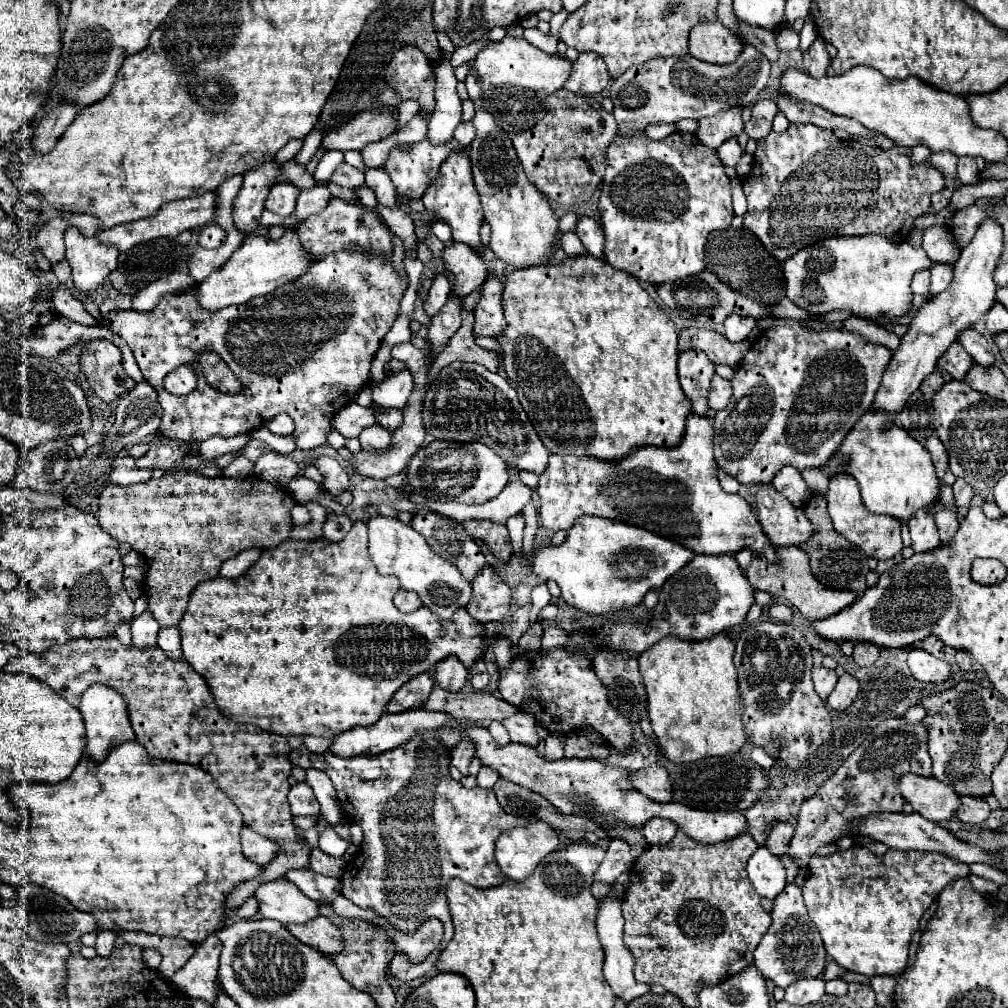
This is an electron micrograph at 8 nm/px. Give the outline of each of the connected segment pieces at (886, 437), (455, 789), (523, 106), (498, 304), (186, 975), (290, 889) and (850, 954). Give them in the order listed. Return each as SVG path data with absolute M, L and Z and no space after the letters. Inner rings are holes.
M870 409L860 417L854 429L840 445L840 455L820 467L826 475L842 469L840 461L848 461L848 473L858 481L864 505L876 515L888 515L898 521L908 521L918 509L932 509L940 499L940 479L936 477L930 453L914 441L902 427L886 427L888 415Z
M436 731L420 733L416 751L398 747L398 749L380 753L378 756L342 758L332 753L316 755L316 753L310 753L304 745L300 745L298 749L290 751L290 763L300 765L302 769L324 771L334 783L344 821L348 823L356 821L364 831L364 841L360 845L358 857L352 863L348 863L344 869L344 875L340 881L342 895L352 903L356 903L358 907L372 909L378 915L386 917L388 923L402 933L414 933L426 919L436 917L444 925L442 943L448 943L452 937L452 921L448 915L448 905L442 905L442 901L446 901L444 891L450 879L458 877L480 889L502 885L504 877L494 861L494 843L502 831L510 829L516 823L514 821L516 817L502 811L492 789L480 789L480 787L466 789L450 777L448 773L450 759L446 757L448 749L436 739L436 735L438 735ZM424 783L430 783L434 787L426 787L426 793L424 793L424 787L422 787ZM380 837L384 837L384 857L388 857L388 871L380 871Z
M506 35L500 43L490 43L484 51L480 51L472 63L472 69L476 69L482 79L484 107L496 117L496 123L504 131L516 135L530 129L544 117L544 99L564 87L572 73L572 63L560 55L540 51L526 39Z
M492 275L484 281L480 291L480 301L474 307L474 335L476 337L500 337L506 329L506 319L502 315L502 281Z
M214 935L206 937L206 941L196 947L190 961L176 971L172 985L176 985L176 989L180 989L180 993L184 993L186 997L202 999L210 1007L214 1007L214 1001L218 997L216 973L220 951L220 939L216 939Z
M276 879L264 883L256 891L260 913L264 919L276 919L282 925L306 923L318 917L318 903L306 897L292 881Z
M866 847L836 849L826 857L812 857L808 863L810 877L802 885L802 895L812 921L816 923L824 947L832 961L848 971L874 975L900 975L908 965L908 947L912 935L920 927L924 911L934 903L934 897L952 881L968 877L970 869L966 863L932 851L896 851L888 849L882 857L876 857Z

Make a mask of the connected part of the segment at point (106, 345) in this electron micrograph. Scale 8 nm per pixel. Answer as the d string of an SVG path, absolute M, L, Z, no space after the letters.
M90 341L82 349L82 369L94 389L94 393L106 401L114 403L120 395L136 387L122 367L122 353L110 341Z

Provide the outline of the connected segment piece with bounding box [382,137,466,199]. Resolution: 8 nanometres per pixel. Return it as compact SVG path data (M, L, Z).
M426 137L424 141L420 143L414 143L414 145L408 145L408 149L402 149L400 145L392 147L390 149L390 155L386 159L386 163L382 165L382 169L390 175L394 187L396 187L396 193L398 195L404 195L404 197L410 197L410 199L422 199L424 191L428 189L428 185L434 181L440 165L450 157L450 153L454 151L464 151L466 147L460 145L456 139L450 139L448 143L442 143L442 145L432 145L430 139Z

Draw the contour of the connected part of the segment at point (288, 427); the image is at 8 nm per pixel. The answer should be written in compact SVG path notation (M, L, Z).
M280 413L280 415L272 417L272 421L268 421L268 423L266 423L266 427L268 427L274 435L282 435L282 437L292 435L292 429L294 429L292 419L290 419L288 415L284 415L284 413Z

